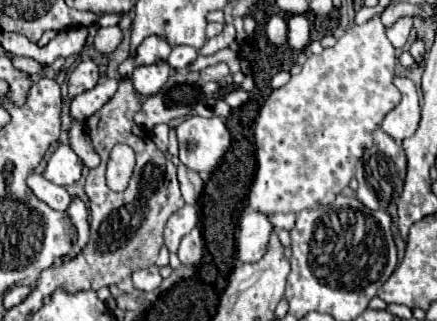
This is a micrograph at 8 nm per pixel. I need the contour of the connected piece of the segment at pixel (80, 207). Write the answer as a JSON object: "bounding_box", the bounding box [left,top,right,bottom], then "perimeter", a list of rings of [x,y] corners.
{"bounding_box":[67,196,89,256],"perimeter":[[[73,196],[71,204],[69,204],[69,208],[67,208],[67,216],[69,216],[69,220],[71,220],[71,226],[73,226],[75,232],[77,232],[77,240],[75,240],[75,244],[71,246],[69,256],[77,256],[77,254],[85,248],[85,244],[87,244],[87,240],[89,240],[87,214],[89,214],[89,210],[87,210],[85,202],[83,202],[79,196]]]}

